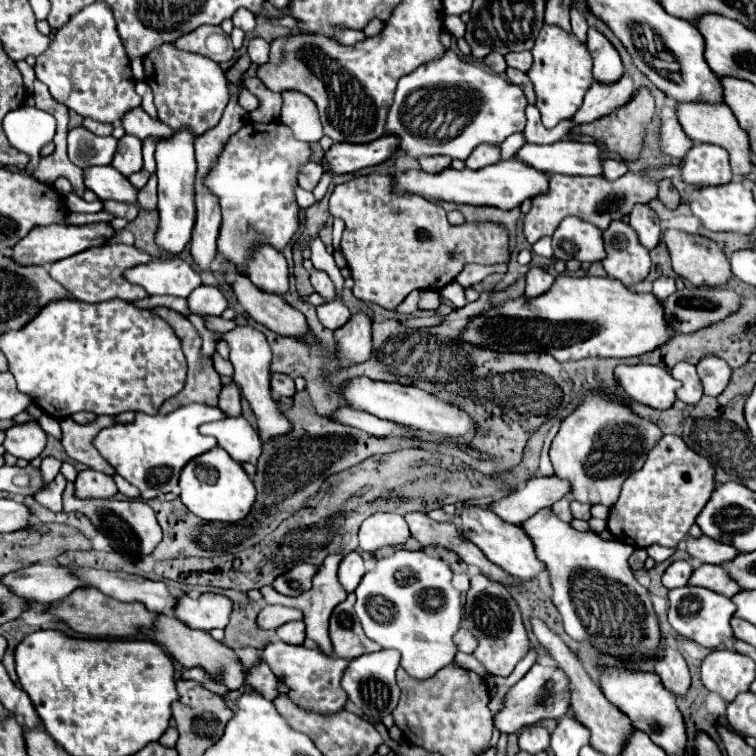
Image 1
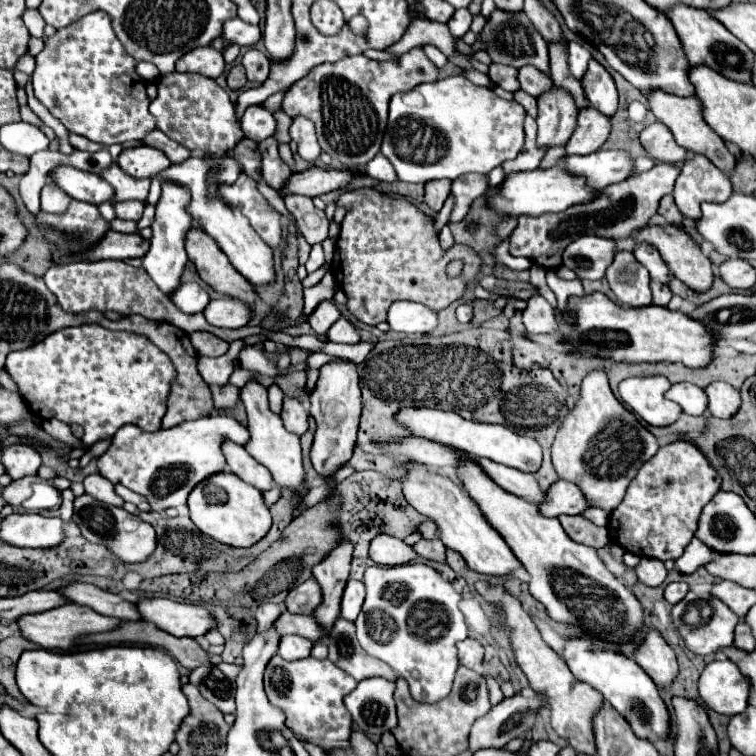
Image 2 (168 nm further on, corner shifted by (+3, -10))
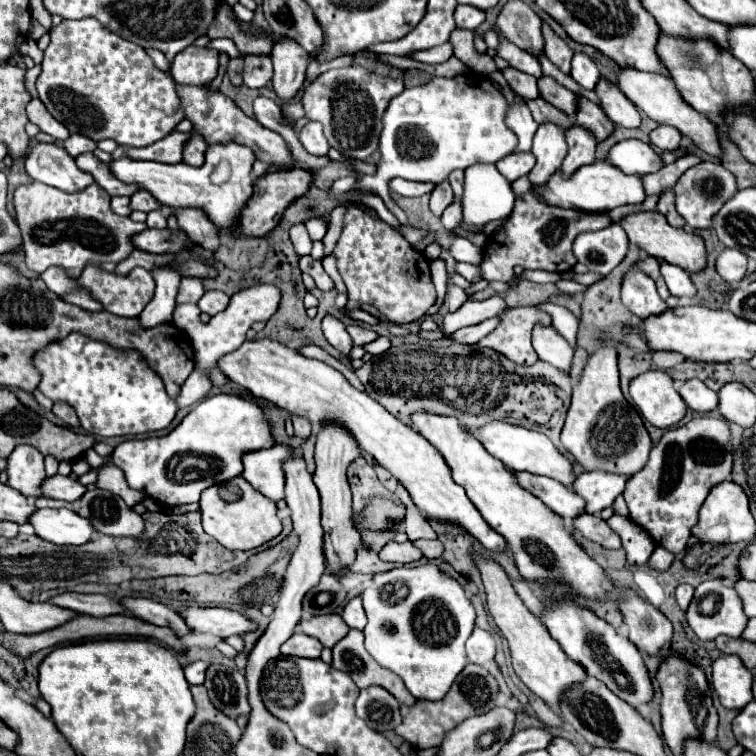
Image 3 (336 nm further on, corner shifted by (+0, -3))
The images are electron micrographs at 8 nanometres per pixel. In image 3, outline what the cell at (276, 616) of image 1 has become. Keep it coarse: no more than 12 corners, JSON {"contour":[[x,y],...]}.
{"contour":[[338,613],[302,619],[298,631],[334,647],[350,627]]}

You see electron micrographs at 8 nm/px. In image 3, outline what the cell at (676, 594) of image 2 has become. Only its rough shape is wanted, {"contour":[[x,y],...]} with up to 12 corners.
{"contour":[[682,583],[676,587],[676,601],[686,611],[694,587]]}

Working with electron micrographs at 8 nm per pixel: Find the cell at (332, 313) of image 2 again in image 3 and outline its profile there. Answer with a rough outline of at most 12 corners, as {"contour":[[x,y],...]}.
{"contour":[[334,315],[322,319],[326,341],[348,355],[352,339]]}

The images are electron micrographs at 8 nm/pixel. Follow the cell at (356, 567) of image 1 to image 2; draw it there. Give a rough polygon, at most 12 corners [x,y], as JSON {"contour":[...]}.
{"contour":[[349,580],[343,592],[341,618],[355,622],[361,612],[365,586]]}

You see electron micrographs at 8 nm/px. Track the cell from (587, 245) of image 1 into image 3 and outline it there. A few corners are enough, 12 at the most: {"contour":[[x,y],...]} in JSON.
{"contour":[[618,223],[580,233],[572,251],[588,271],[608,275],[624,259]]}

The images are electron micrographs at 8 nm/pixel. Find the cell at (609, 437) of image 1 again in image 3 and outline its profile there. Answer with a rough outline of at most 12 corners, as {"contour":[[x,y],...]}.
{"contour":[[590,355],[560,441],[584,471],[632,477],[652,439],[620,391]]}

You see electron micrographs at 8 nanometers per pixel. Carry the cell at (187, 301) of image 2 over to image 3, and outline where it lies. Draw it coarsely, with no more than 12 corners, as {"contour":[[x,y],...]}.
{"contour":[[206,291],[198,307],[208,315],[226,309],[230,297],[222,291]]}

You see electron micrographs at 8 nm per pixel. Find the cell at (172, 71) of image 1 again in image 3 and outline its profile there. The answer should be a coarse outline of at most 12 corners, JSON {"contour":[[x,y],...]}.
{"contour":[[180,87],[208,145],[236,141],[270,165],[298,165],[284,139],[222,91]]}

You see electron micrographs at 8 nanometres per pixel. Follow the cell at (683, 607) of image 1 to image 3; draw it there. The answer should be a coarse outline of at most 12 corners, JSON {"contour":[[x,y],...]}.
{"contour":[[722,581],[696,587],[686,621],[700,641],[740,637],[748,617]]}

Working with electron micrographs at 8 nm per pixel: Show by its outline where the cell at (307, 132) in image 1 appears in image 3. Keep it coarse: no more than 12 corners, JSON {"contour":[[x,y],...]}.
{"contour":[[308,121],[298,137],[312,155],[326,155],[330,145],[322,125]]}

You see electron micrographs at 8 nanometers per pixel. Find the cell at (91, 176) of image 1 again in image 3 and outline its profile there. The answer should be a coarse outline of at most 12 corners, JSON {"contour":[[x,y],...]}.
{"contour":[[36,143],[26,155],[32,179],[66,193],[94,177],[56,143]]}

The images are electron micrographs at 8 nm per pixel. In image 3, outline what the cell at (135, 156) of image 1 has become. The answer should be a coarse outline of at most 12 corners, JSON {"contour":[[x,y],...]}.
{"contour":[[170,133],[148,147],[128,147],[130,159],[180,163],[188,133]]}

